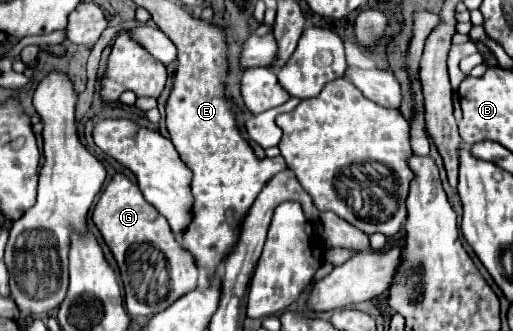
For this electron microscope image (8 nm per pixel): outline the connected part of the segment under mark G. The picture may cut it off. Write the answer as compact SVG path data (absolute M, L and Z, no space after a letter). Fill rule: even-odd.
M116 173L110 179L94 207L92 219L118 263L130 315L156 315L196 287L198 265L194 255L176 243L168 221L144 199L138 185L126 175Z

